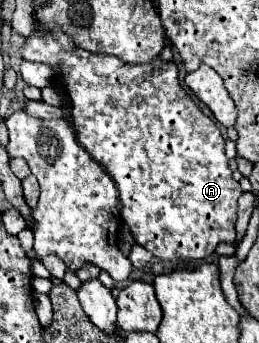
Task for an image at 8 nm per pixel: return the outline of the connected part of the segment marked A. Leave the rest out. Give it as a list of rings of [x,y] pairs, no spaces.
[[[36,27],[22,47],[26,61],[60,65],[62,81],[72,103],[72,125],[80,145],[98,161],[114,179],[120,199],[120,217],[132,229],[138,245],[146,247],[158,259],[204,259],[214,253],[218,243],[236,239],[236,201],[242,195],[240,183],[234,181],[232,169],[224,155],[224,137],[216,123],[182,91],[174,63],[162,65],[158,59],[150,65],[130,65],[118,57],[88,53],[74,47],[62,33],[48,33]]]

